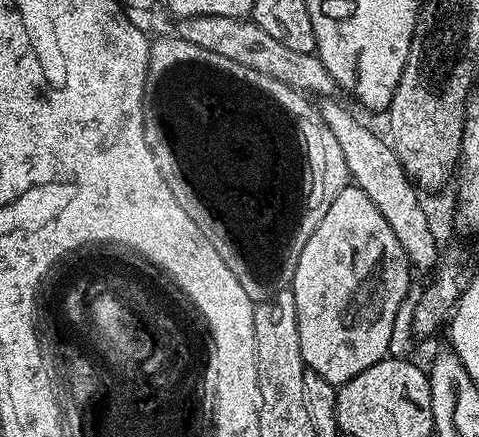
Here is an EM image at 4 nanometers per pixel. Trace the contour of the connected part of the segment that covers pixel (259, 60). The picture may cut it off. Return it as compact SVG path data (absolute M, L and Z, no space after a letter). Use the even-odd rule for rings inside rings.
M194 16L179 21L178 35L186 42L202 46L205 50L222 54L230 62L242 62L254 74L266 74L278 82L298 88L305 94L312 92L328 92L334 88L334 81L326 66L315 54L298 54L298 50L289 50L282 46L262 26L258 26L250 18L222 18L221 16Z

